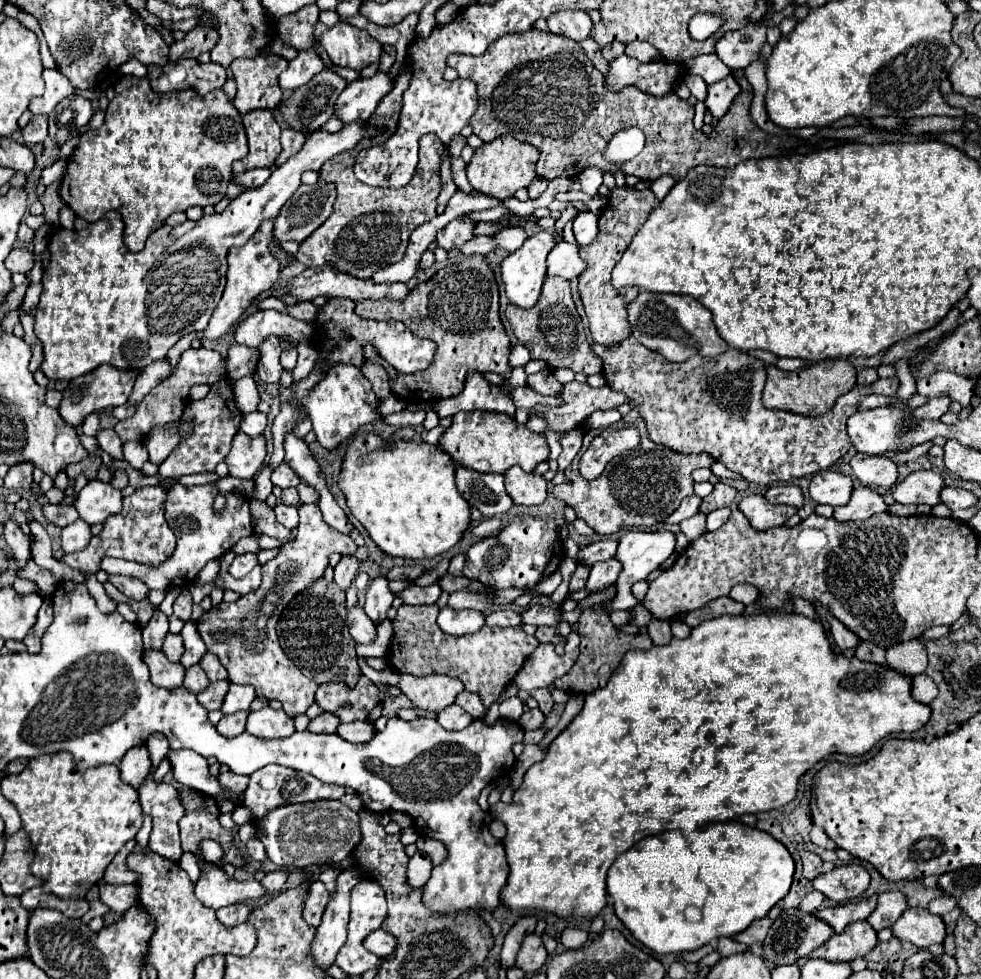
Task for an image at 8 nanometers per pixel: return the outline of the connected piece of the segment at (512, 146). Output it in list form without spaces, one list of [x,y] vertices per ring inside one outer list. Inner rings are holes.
[[[500,136],[488,144],[482,144],[474,152],[470,164],[466,166],[468,182],[474,186],[474,190],[486,196],[494,196],[496,200],[506,200],[514,196],[518,188],[528,188],[528,184],[536,178],[535,166],[538,156],[540,152],[532,144],[518,142],[512,136]]]

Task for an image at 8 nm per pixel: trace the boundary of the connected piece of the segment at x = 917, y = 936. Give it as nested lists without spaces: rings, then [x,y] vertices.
[[[908,908],[908,910],[902,912],[902,916],[890,926],[890,930],[892,930],[892,934],[894,934],[896,938],[908,940],[910,944],[914,944],[914,946],[918,946],[918,948],[922,948],[922,950],[930,948],[932,944],[940,944],[940,942],[944,940],[944,936],[946,936],[946,926],[944,926],[942,918],[930,914],[930,912],[924,910],[924,908]]]

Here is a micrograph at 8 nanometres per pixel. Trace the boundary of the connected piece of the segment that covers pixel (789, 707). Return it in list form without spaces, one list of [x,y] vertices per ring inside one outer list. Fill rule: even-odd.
[[[772,610],[772,612],[768,612],[768,614],[750,614],[750,616],[748,616],[748,614],[738,614],[738,616],[726,614],[726,616],[720,616],[720,618],[704,620],[704,622],[698,624],[698,626],[690,632],[690,636],[684,638],[684,640],[672,638],[672,642],[666,644],[666,646],[652,646],[650,650],[630,650],[630,652],[626,652],[626,656],[622,658],[622,664],[614,670],[614,676],[610,676],[608,684],[606,684],[604,688],[600,688],[600,690],[588,694],[582,712],[580,712],[580,714],[578,714],[578,716],[576,716],[576,718],[574,718],[574,720],[572,720],[572,722],[570,722],[556,738],[554,738],[554,742],[548,746],[546,758],[544,758],[542,762],[538,762],[538,764],[534,764],[534,766],[528,768],[522,786],[514,792],[512,804],[502,804],[502,802],[498,802],[498,804],[494,804],[494,806],[490,808],[492,818],[502,820],[502,822],[506,824],[506,828],[508,828],[508,834],[506,834],[506,838],[502,840],[502,844],[504,844],[504,850],[506,850],[510,874],[508,874],[506,886],[502,888],[500,898],[504,900],[506,906],[510,906],[512,910],[518,910],[518,912],[526,912],[526,910],[546,910],[546,912],[554,912],[554,914],[558,914],[558,916],[562,916],[562,918],[568,918],[568,916],[576,916],[576,918],[588,916],[588,918],[594,918],[594,916],[598,916],[598,912],[606,906],[606,896],[608,896],[608,894],[606,894],[606,872],[608,872],[608,868],[612,866],[612,862],[616,860],[618,854],[626,852],[626,850],[632,848],[638,840],[642,840],[642,838],[646,838],[646,836],[654,836],[654,834],[660,834],[660,832],[666,832],[666,830],[676,830],[682,822],[690,822],[690,820],[694,820],[696,824],[706,824],[706,822],[726,822],[726,820],[732,820],[734,816],[756,814],[756,812],[766,812],[766,810],[772,810],[772,808],[782,808],[782,806],[786,806],[786,804],[796,796],[796,786],[798,786],[800,776],[802,776],[808,768],[812,768],[814,764],[818,764],[820,760],[826,760],[830,754],[862,756],[862,754],[866,754],[878,740],[882,740],[884,736],[888,736],[888,734],[892,734],[892,732],[916,732],[916,730],[920,730],[920,728],[930,720],[932,710],[930,710],[928,704],[916,702],[916,700],[910,696],[910,690],[912,690],[912,676],[900,674],[898,670],[888,668],[888,666],[880,666],[880,664],[872,664],[872,662],[862,662],[862,660],[858,660],[858,658],[846,658],[844,654],[834,654],[834,652],[830,650],[830,644],[828,644],[828,638],[826,638],[824,630],[822,630],[822,624],[816,622],[816,620],[810,620],[810,618],[802,616],[802,614],[796,614],[796,612],[788,614],[788,612]]]

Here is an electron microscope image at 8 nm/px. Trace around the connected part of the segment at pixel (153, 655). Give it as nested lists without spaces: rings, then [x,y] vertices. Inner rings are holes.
[[[144,650],[144,662],[150,668],[150,678],[154,686],[160,686],[160,688],[182,686],[184,666],[172,664],[162,650]]]

